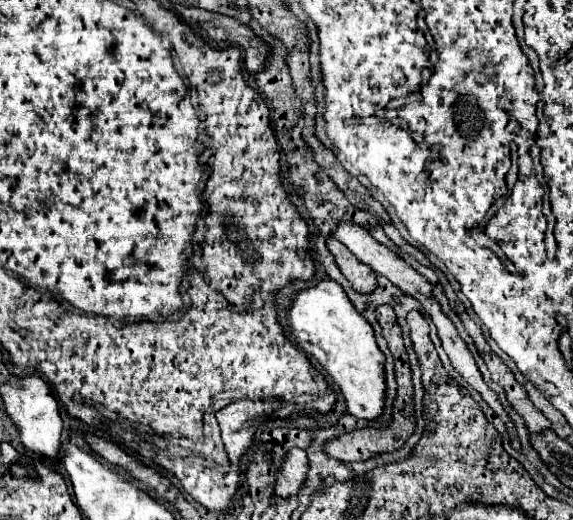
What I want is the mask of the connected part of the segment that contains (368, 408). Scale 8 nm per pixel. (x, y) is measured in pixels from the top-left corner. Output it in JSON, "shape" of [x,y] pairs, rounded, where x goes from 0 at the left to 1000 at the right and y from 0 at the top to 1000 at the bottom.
{"shape":[[[562,538],[545,554],[520,558],[503,592],[503,623],[510,627],[517,665],[548,688],[593,750],[607,796],[653,808],[670,785],[670,681],[663,677],[649,627],[621,600],[593,546]]]}

